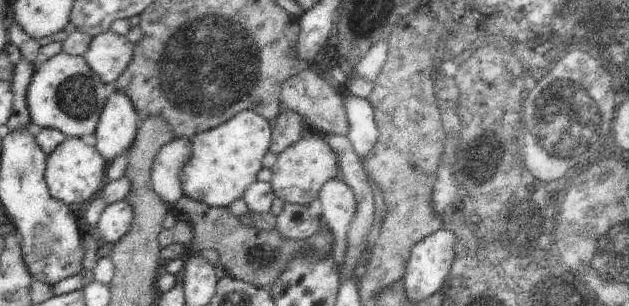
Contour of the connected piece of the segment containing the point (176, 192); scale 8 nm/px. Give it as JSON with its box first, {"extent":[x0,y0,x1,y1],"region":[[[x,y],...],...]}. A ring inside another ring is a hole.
{"extent":[151,137,191,207],"region":[[[189,137],[171,140],[159,150],[151,170],[152,188],[171,207],[184,196],[182,188],[183,166],[191,158]]]}

